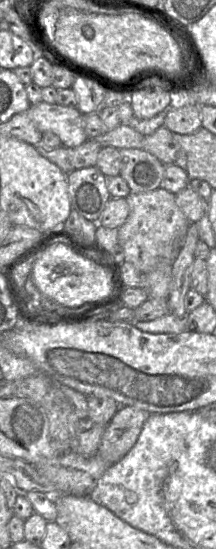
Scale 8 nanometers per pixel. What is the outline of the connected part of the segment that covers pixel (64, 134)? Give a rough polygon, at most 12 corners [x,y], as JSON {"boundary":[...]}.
{"boundary":[[42,101],[25,112],[42,133],[65,147],[89,139],[76,107]]}

